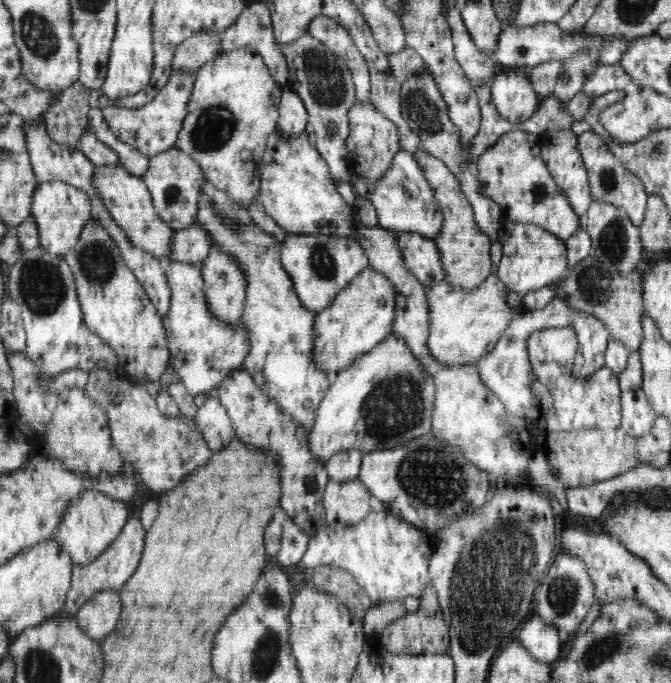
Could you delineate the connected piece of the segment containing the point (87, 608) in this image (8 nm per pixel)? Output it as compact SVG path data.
M103 591L86 601L74 618L86 636L100 642L117 626L121 610L120 592Z

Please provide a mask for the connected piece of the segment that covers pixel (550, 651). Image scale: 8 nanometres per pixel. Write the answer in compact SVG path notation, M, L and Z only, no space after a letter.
M535 613L522 624L518 634L518 640L534 659L552 665L562 658L562 637L558 629L544 623Z

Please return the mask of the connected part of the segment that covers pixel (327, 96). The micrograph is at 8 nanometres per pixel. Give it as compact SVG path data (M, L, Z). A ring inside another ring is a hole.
M308 32L290 44L278 43L278 47L282 49L291 70L291 83L285 87L298 93L305 104L309 117L305 133L314 138L315 149L328 164L334 183L349 182L353 172L346 163L346 154L349 153L346 147L346 138L349 137L348 114L358 101L347 61Z

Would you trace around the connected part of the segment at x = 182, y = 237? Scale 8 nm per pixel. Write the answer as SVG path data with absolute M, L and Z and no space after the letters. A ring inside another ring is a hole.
M195 222L188 228L180 229L174 233L172 246L166 261L183 262L193 264L200 268L209 252L214 249L208 233Z

